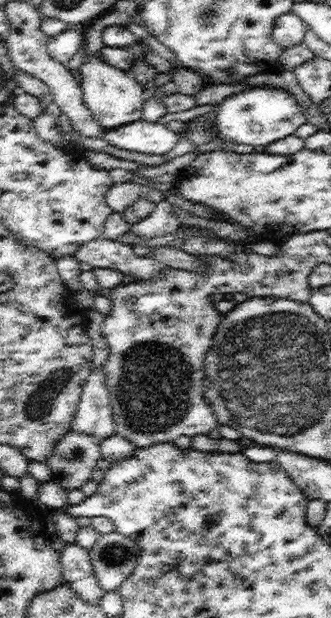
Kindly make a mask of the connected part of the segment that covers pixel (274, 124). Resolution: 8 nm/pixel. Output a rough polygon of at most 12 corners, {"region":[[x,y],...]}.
{"region":[[271,86],[220,105],[223,138],[259,149],[306,122],[298,100]]}

